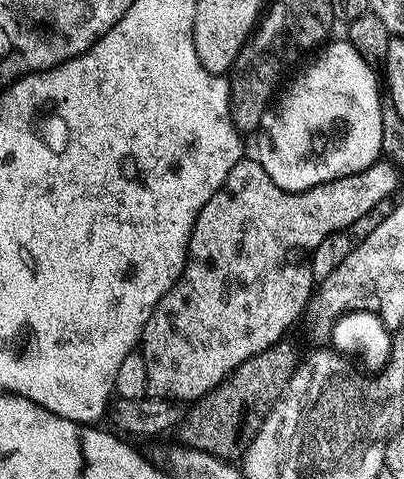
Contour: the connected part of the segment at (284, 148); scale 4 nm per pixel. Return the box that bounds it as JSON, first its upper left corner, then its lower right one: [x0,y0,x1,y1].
[256,41,383,191]

